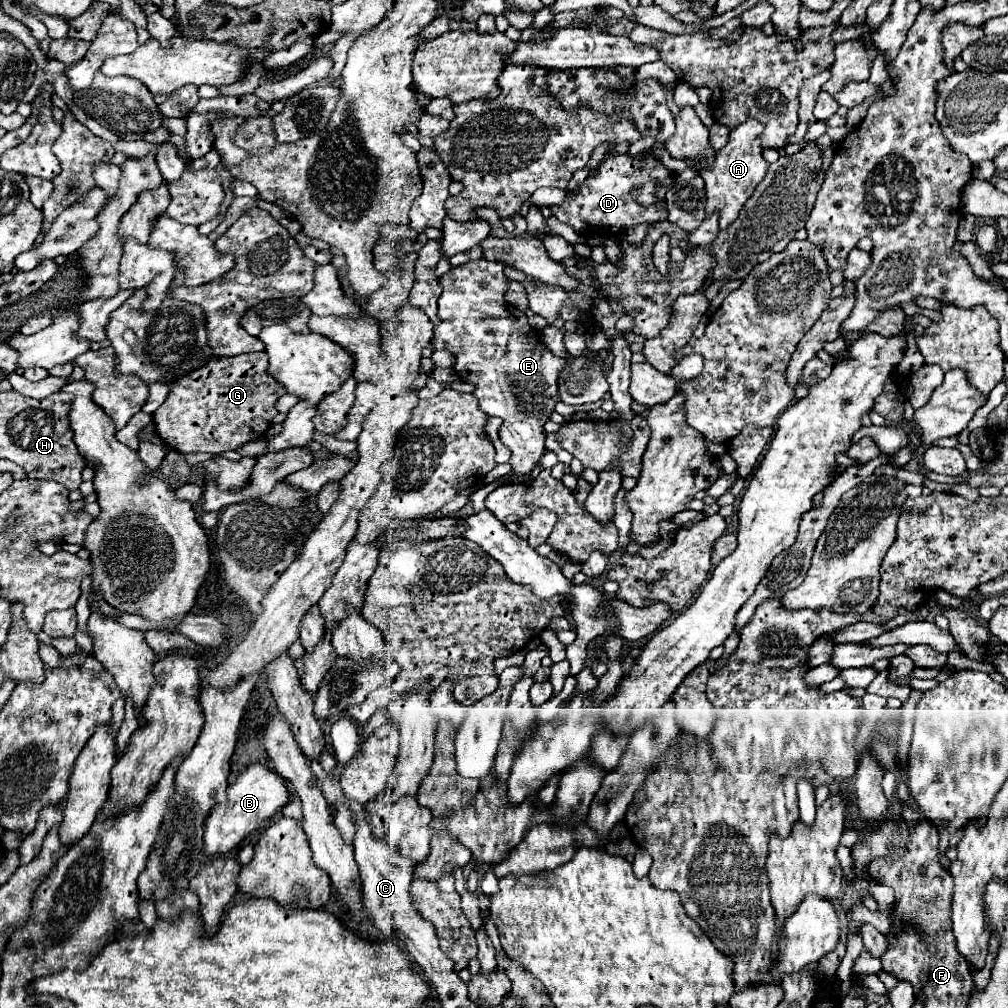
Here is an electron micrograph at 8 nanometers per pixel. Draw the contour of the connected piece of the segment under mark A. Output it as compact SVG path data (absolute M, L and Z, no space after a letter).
M747 117L741 125L737 125L735 129L731 129L729 133L729 141L723 149L719 149L715 153L715 161L711 167L703 165L699 175L705 181L705 191L707 191L707 215L711 215L713 211L719 213L719 227L725 229L731 221L735 221L735 217L739 215L741 207L745 205L747 197L755 191L755 185L763 179L765 171L767 171L767 161L763 159L763 149L759 143L759 135L763 133L763 125L751 117Z

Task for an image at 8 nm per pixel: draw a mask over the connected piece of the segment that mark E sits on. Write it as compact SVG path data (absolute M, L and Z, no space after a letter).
M477 259L453 267L449 273L439 277L439 285L443 291L439 297L437 315L441 323L435 327L431 345L435 349L449 349L455 355L457 375L477 385L477 391L473 395L479 399L479 409L487 415L495 415L503 419L503 427L499 429L499 439L513 453L509 459L511 475L529 475L537 467L541 455L545 453L543 425L551 417L551 411L559 401L557 377L559 377L559 369L563 369L563 359L553 355L541 343L539 333L527 325L525 313L521 313L519 309L515 309L503 299L503 295L509 289L507 279L503 277L503 267L505 265L501 261Z

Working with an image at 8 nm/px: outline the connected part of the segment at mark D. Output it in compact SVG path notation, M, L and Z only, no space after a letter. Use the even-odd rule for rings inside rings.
M615 153L607 157L593 175L589 175L579 187L573 197L565 197L561 205L551 205L549 209L559 221L565 221L571 225L577 233L609 233L609 235L619 235L625 229L631 229L639 223L655 223L667 219L667 209L665 209L665 193L673 187L675 175L661 163L655 161L655 165L643 165L643 167L633 167L635 157L629 153ZM651 169L655 169L655 181L659 189L655 191L655 205L641 205L639 201L633 199L633 191L649 181Z

